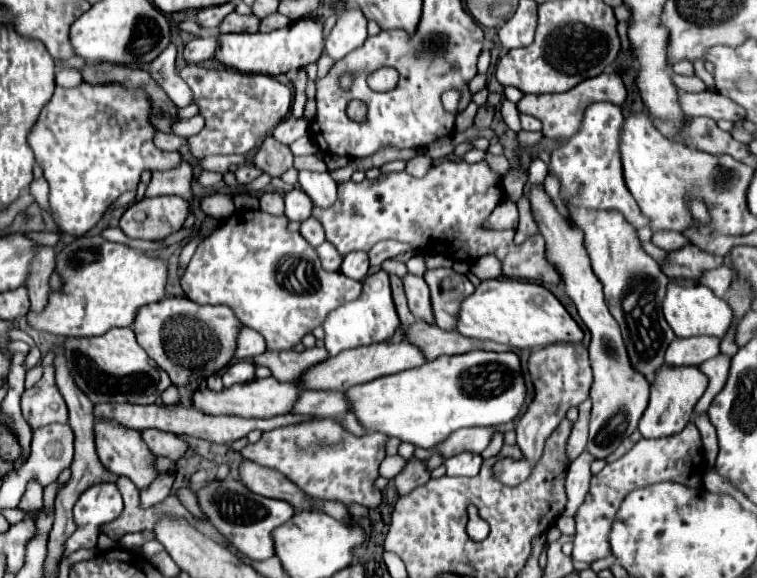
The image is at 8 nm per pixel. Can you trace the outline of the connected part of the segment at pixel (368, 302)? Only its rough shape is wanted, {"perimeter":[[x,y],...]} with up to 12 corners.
{"perimeter":[[389,275],[323,323],[329,355],[391,339],[399,317]]}

